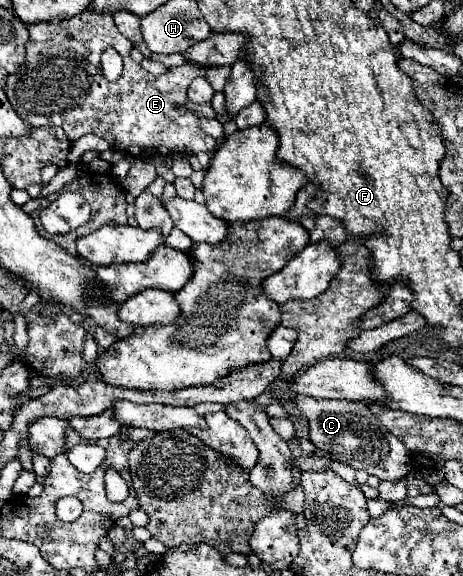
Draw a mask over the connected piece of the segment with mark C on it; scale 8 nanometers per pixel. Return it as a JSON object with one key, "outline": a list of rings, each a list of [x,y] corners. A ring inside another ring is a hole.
{"outline":[[[298,396],[294,404],[310,422],[310,442],[330,460],[390,482],[406,478],[412,470],[406,446],[380,424],[368,404],[352,400],[316,400],[310,396]]]}

